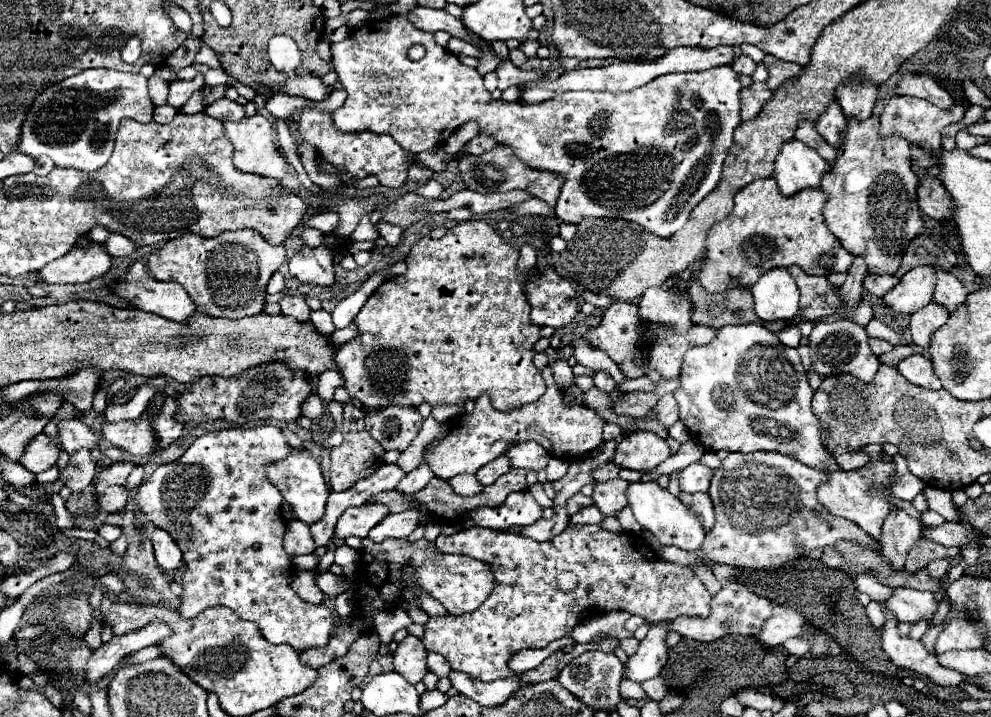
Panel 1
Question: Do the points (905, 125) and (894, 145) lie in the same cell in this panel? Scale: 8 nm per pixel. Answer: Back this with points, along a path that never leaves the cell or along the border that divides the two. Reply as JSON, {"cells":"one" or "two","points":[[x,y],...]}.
{"cells":"two","points":[[881,114],[880,133],[885,136],[900,134],[905,140],[909,141],[911,145],[911,164],[913,164],[917,172]]}

